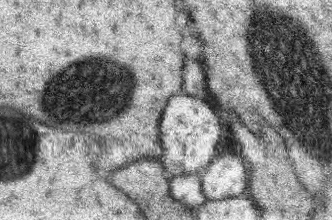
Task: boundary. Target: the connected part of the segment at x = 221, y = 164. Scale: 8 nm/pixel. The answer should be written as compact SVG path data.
M220 155L200 174L202 192L208 200L248 196L249 170L240 155Z

